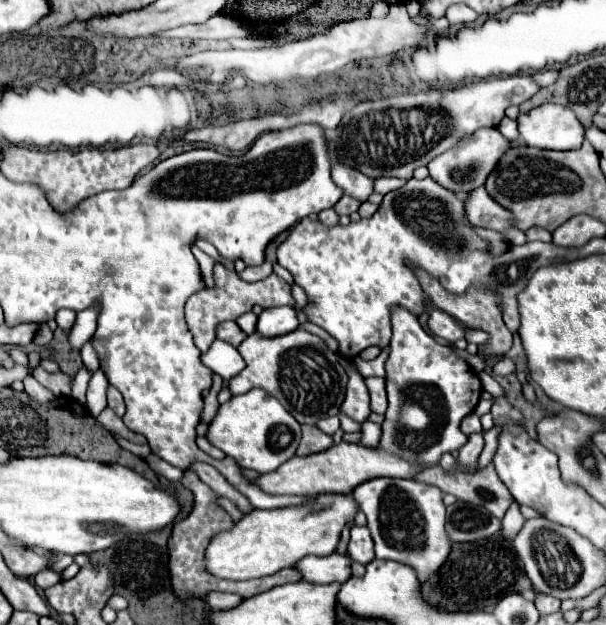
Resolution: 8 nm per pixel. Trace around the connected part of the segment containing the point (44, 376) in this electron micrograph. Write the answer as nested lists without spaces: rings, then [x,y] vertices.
[[[37,365],[31,375],[41,383],[45,385],[47,389],[51,389],[57,397],[59,395],[71,395],[71,377],[65,375],[65,373],[47,373],[41,365]]]

